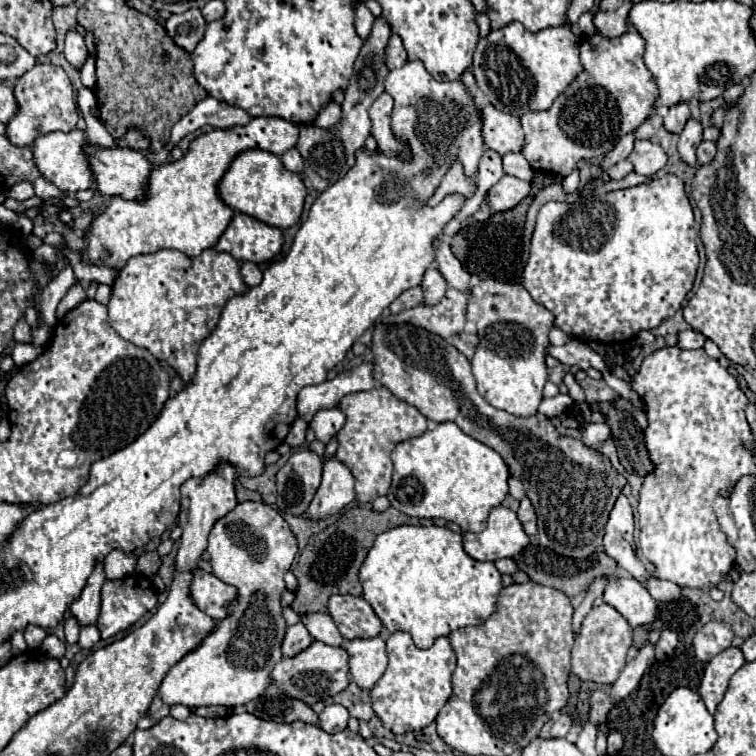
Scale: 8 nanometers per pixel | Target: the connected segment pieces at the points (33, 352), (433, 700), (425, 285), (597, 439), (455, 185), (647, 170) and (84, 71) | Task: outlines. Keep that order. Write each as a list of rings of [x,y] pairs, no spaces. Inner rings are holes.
[[[16,343],[16,347],[12,349],[12,359],[14,359],[16,367],[22,367],[22,365],[34,361],[42,351],[44,351],[44,349],[34,347],[34,345],[30,345],[30,343]]]
[[[396,631],[386,639],[388,667],[384,675],[370,689],[372,709],[382,725],[394,735],[420,731],[436,721],[440,709],[452,695],[452,673],[456,669],[456,655],[448,637],[436,639],[430,649],[414,647],[410,635]]]
[[[430,267],[426,273],[424,273],[424,279],[422,279],[422,291],[424,291],[424,303],[428,307],[440,303],[440,299],[444,297],[446,293],[446,281],[442,279],[442,275],[438,273],[438,269]]]
[[[590,423],[586,429],[584,429],[584,443],[586,445],[592,445],[592,447],[600,447],[600,443],[604,439],[610,437],[610,427],[606,423]]]
[[[454,161],[454,163],[448,167],[448,171],[446,171],[442,183],[438,185],[438,189],[434,191],[434,195],[428,197],[428,201],[424,201],[424,203],[434,207],[434,205],[438,205],[448,193],[458,193],[458,195],[470,199],[470,197],[476,193],[476,187],[478,187],[478,179],[476,179],[476,177],[468,177],[468,175],[464,173],[464,169],[462,169],[462,163],[460,163],[460,161]]]
[[[636,141],[628,159],[634,165],[634,173],[646,177],[656,175],[666,165],[666,153],[654,141]]]
[[[90,55],[86,61],[84,61],[84,65],[80,67],[80,75],[82,75],[82,83],[84,83],[84,87],[94,87],[94,83],[96,83],[96,59]]]

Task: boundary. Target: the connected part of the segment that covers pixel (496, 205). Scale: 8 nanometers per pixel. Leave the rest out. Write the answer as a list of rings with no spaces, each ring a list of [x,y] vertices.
[[[504,175],[492,189],[490,189],[490,205],[494,211],[510,211],[516,207],[526,195],[530,193],[530,183],[520,181],[516,177]]]

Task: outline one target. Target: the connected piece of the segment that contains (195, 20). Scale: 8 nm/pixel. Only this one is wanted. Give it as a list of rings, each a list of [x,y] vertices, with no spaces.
[[[190,9],[182,15],[172,15],[166,21],[166,31],[182,49],[192,53],[206,31],[206,21],[200,15],[200,9]]]

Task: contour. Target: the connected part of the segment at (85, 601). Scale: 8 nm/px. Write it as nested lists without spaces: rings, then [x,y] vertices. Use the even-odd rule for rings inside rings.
[[[98,565],[94,569],[94,573],[90,575],[86,587],[82,589],[82,595],[78,597],[78,601],[74,601],[72,607],[70,607],[70,615],[78,619],[80,627],[96,625],[98,611],[100,611],[100,589],[102,589],[102,583],[104,583],[104,569],[102,569],[102,565]]]

